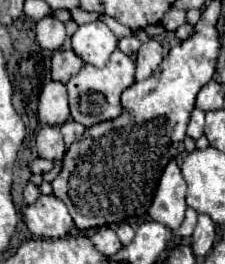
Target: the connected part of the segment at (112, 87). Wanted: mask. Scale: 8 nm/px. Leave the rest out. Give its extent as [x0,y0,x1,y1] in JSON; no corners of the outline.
[68,50,136,126]

